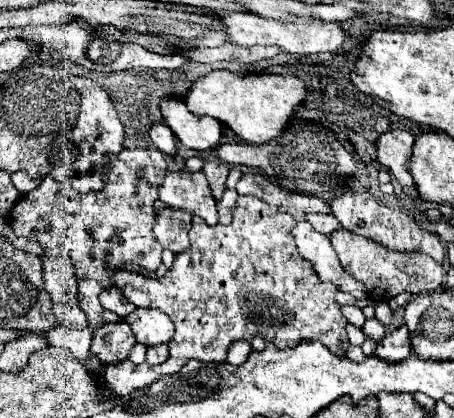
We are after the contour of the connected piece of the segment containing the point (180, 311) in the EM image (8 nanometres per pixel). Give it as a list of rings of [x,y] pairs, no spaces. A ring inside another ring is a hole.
[[[238,196],[234,220],[228,226],[216,224],[208,226],[202,218],[194,218],[192,230],[190,230],[190,250],[178,254],[174,258],[174,266],[170,272],[166,272],[164,278],[144,278],[140,274],[120,270],[114,274],[114,286],[120,288],[120,292],[126,296],[128,302],[132,302],[138,308],[156,308],[170,316],[174,322],[174,338],[170,340],[170,358],[160,366],[148,366],[148,364],[132,364],[128,358],[120,364],[106,366],[104,380],[112,390],[116,390],[120,396],[130,394],[132,390],[144,390],[154,380],[166,374],[180,372],[182,366],[188,364],[188,360],[200,360],[200,362],[224,362],[226,350],[236,340],[252,340],[254,336],[262,336],[266,342],[272,342],[278,348],[296,346],[302,340],[320,340],[332,354],[344,356],[346,348],[350,346],[346,336],[346,324],[348,320],[340,314],[340,304],[336,302],[338,286],[330,282],[322,282],[318,274],[314,272],[312,264],[302,260],[294,242],[292,242],[292,226],[296,226],[296,220],[280,212],[276,206],[268,206],[266,202],[260,202],[260,198],[252,196]],[[256,314],[268,314],[268,320],[256,318]]]

